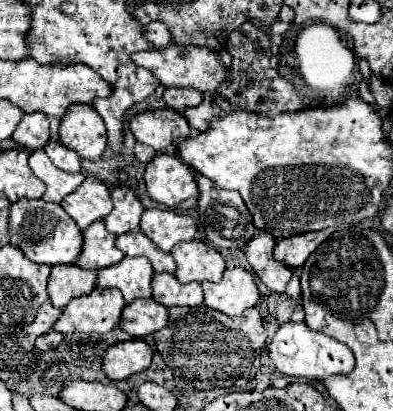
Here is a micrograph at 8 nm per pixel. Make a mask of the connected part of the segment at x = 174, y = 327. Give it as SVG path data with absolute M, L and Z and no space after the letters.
M206 305L198 309L170 307L168 311L168 325L154 333L152 339L164 363L178 379L194 389L250 387L260 369L260 353L268 337L256 307L246 309L242 317L226 317Z

